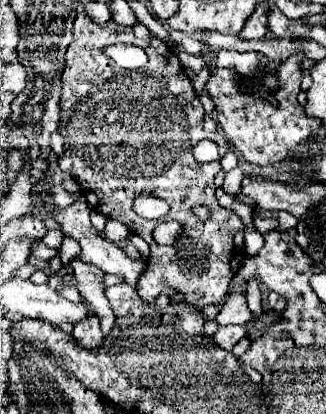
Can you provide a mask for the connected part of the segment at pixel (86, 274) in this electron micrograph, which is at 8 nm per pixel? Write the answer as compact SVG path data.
M75 263L75 281L77 281L77 289L79 293L85 297L85 301L93 307L93 313L99 317L101 323L101 331L107 337L111 333L111 329L115 327L115 313L105 297L105 285L103 285L103 277L105 273L99 271L93 265L87 263Z

